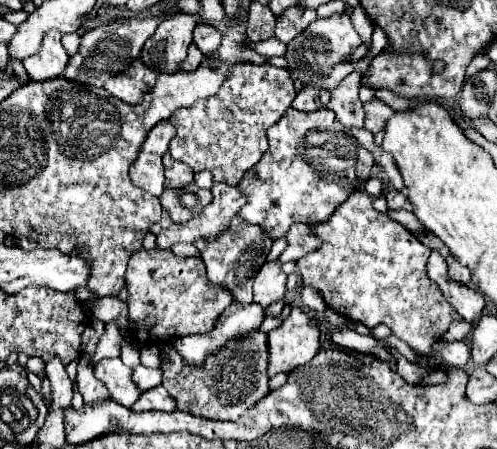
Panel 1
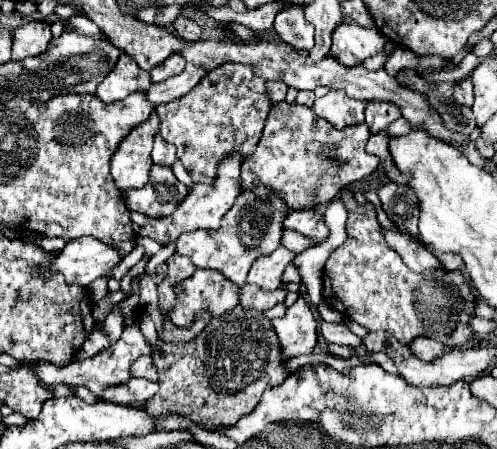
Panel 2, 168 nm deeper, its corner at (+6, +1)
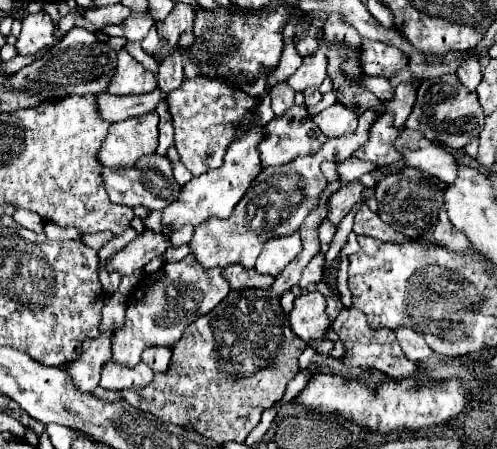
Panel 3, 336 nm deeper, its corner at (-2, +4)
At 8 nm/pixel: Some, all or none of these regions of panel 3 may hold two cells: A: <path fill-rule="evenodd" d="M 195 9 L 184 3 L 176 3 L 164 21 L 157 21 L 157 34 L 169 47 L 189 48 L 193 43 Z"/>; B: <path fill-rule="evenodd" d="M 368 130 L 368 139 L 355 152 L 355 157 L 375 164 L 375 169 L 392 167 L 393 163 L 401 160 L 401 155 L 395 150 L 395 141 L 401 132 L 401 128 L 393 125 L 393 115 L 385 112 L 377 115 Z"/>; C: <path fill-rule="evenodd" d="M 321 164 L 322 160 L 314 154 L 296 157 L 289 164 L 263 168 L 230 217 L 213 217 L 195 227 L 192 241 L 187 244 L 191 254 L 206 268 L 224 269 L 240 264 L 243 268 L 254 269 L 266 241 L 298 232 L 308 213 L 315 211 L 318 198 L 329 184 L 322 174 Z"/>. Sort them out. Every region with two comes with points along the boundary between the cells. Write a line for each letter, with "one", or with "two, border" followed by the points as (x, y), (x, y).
A: one
B: one
C: one

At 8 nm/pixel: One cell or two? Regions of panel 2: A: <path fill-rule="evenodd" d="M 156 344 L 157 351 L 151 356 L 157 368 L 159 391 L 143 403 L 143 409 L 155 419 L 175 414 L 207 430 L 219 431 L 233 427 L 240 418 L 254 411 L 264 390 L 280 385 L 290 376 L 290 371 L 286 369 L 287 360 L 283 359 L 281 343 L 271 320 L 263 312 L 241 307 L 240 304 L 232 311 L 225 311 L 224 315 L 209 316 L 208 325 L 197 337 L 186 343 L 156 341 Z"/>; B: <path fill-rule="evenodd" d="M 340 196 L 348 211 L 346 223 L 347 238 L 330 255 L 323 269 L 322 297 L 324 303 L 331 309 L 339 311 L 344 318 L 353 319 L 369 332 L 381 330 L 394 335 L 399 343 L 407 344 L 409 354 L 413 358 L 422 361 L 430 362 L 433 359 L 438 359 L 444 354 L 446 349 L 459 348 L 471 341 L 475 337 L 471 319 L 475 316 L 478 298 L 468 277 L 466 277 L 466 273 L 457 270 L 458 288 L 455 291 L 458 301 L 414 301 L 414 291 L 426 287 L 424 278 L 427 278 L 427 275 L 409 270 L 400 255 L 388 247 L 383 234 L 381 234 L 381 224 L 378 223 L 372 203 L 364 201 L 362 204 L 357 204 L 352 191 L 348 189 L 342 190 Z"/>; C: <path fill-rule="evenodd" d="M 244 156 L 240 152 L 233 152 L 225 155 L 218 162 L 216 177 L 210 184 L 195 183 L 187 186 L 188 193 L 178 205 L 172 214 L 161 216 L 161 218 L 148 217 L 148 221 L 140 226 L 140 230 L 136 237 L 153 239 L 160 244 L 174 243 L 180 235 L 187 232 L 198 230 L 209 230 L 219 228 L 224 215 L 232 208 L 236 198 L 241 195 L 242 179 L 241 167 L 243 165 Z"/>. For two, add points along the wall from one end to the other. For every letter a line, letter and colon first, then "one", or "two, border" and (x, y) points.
A: one
B: two, border (407, 344), (416, 336), (428, 336), (440, 342), (446, 348)
C: one

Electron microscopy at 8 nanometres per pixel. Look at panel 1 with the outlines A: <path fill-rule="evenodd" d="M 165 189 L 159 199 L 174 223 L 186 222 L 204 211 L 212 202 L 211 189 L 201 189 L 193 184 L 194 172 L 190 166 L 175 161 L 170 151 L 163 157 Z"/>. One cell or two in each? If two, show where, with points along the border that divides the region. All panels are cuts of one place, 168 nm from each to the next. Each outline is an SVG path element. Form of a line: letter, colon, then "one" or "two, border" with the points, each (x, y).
A: two, border (192, 183), (188, 183), (183, 187), (165, 189)

